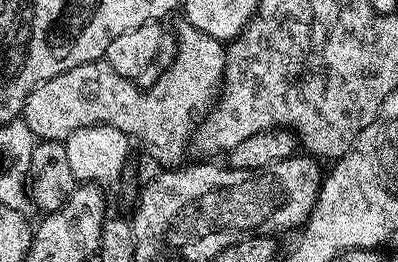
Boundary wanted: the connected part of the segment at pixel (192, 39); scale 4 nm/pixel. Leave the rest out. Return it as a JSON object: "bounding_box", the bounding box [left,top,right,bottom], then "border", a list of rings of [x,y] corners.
{"bounding_box":[20,21,226,169],"border":[[[185,21],[179,23],[179,35],[176,35],[178,54],[175,55],[172,65],[168,65],[161,72],[156,85],[147,91],[138,88],[133,79],[120,77],[120,73],[116,73],[116,69],[112,69],[112,65],[108,65],[105,58],[98,59],[95,63],[85,63],[76,69],[68,69],[32,89],[32,93],[28,93],[25,103],[22,104],[20,118],[28,125],[35,140],[65,141],[76,129],[99,125],[115,127],[135,140],[143,139],[147,149],[162,162],[163,168],[170,169],[181,164],[182,154],[185,153],[186,147],[188,151],[188,144],[196,130],[196,120],[205,116],[206,112],[215,106],[220,94],[226,53],[223,40],[208,37],[208,33],[200,33],[200,29]]]}

